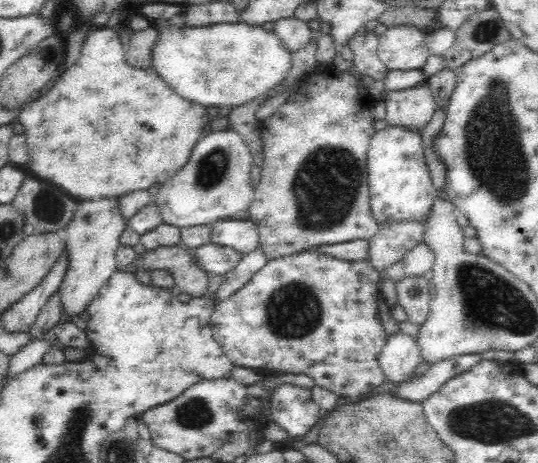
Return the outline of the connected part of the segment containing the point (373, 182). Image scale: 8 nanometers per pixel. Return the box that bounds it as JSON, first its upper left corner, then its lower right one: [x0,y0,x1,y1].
[366,126,435,227]

